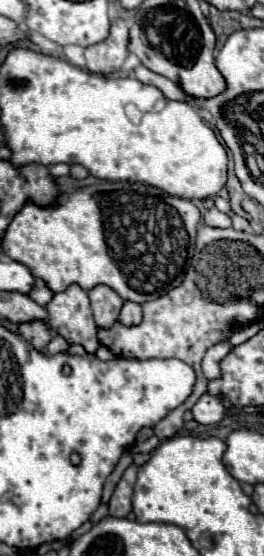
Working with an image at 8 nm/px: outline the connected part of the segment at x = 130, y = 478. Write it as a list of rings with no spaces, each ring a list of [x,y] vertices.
[[[132,464],[122,474],[122,478],[110,498],[110,504],[108,504],[112,516],[124,518],[132,512],[132,494],[134,494],[134,484],[136,484],[136,472],[138,472],[138,468]]]

